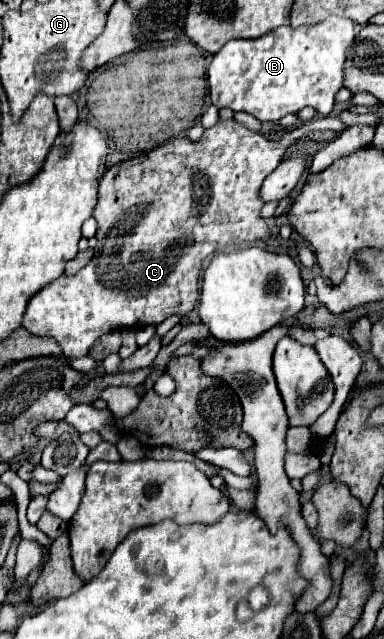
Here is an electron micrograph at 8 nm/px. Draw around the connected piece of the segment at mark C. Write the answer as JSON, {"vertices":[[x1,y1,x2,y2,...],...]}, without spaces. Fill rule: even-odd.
{"vertices":[[228,119,228,121,220,121,216,123,214,127,206,129,204,135,200,137,200,141,190,141,186,137,180,137,180,139,172,139,156,149,152,149,150,153,146,153,144,161,142,163,124,163,124,165,116,165,112,169,108,169,104,173,104,177,100,179,100,187,98,187,98,203,94,207,94,219,98,221,98,233,96,233,96,239,98,239,98,245,94,249,94,257,92,261,80,269,76,275,62,275,58,281,50,283,48,287,44,287,40,293,36,293,30,303,28,303,28,309,26,309,26,315,24,315,24,323,22,327,28,329,32,335,38,335,38,337,52,337,58,341,60,349,62,349,62,355,66,357,86,357,90,353,90,349,94,347,96,339,100,339,104,333,110,333,110,331,116,331,116,329,126,329,126,327,144,327,144,325,158,325,162,323,166,317,174,315,174,313,182,313,182,315,188,315,196,303,198,303,198,297,200,297,200,271,202,271,202,265,204,261,214,253,214,251,220,251,220,249,228,249,228,247,238,247,242,243,250,243,250,241,256,241,256,239,264,239,266,243,272,241,270,233,268,233,268,225,266,225,266,219,260,217,260,209,262,209,262,201,258,197,258,191,260,191,260,185,262,181,278,167,278,163,282,161,282,155,286,151,286,147,296,141,298,137,302,137,304,127,300,129,294,129,290,133,286,133,280,141,268,141,262,133,256,133,256,131,250,131,246,129,244,125,236,123,234,119]]}

